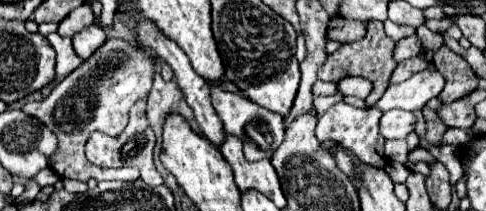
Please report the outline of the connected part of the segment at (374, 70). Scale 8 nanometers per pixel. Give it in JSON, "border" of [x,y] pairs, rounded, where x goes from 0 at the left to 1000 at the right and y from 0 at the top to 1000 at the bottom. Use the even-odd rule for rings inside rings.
{"border":[[[774,95],[757,104],[757,161],[749,171],[749,190],[737,190],[737,199],[724,199],[724,209],[708,209],[687,256],[675,256],[675,284],[663,303],[663,332],[654,341],[658,351],[654,370],[658,379],[675,379],[675,389],[695,389],[708,360],[708,332],[720,360],[757,370],[757,379],[765,379],[770,427],[753,464],[753,493],[770,502],[782,474],[782,455],[790,445],[790,427],[798,408],[798,379],[802,379],[802,351],[815,322],[815,294],[807,275],[807,227],[811,227],[811,199],[790,161],[786,114],[774,104]]]}

